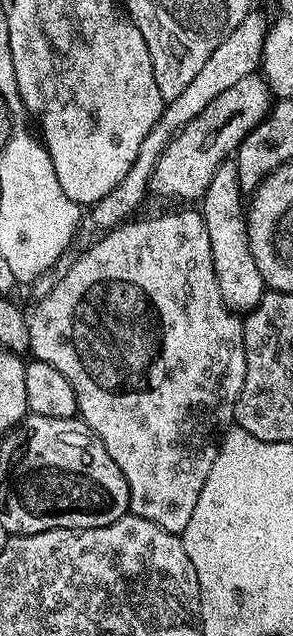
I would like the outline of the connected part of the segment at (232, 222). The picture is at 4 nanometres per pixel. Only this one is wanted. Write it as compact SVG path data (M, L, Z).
M232 158L224 159L211 177L204 195L199 200L201 220L211 245L213 272L217 278L219 297L234 313L248 313L261 300L267 288L255 261L251 257L249 236L245 234L243 192L238 183L237 164Z

